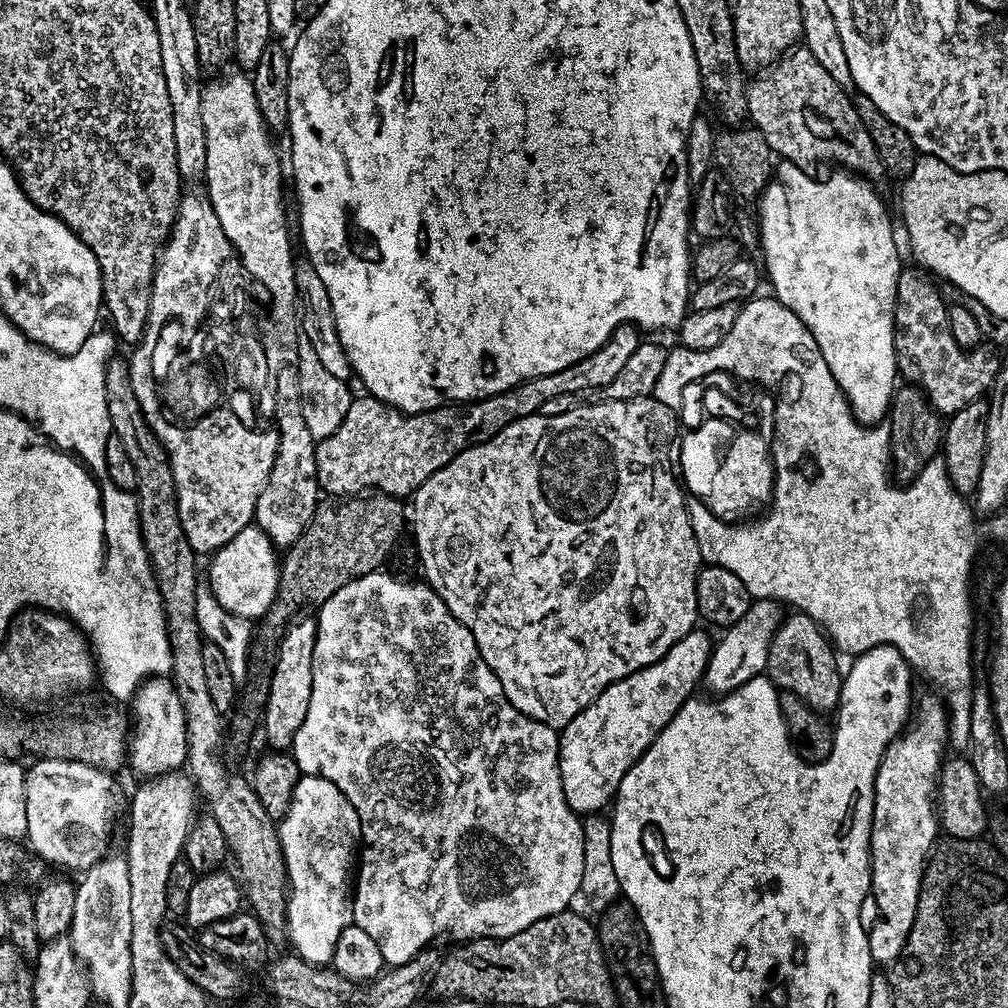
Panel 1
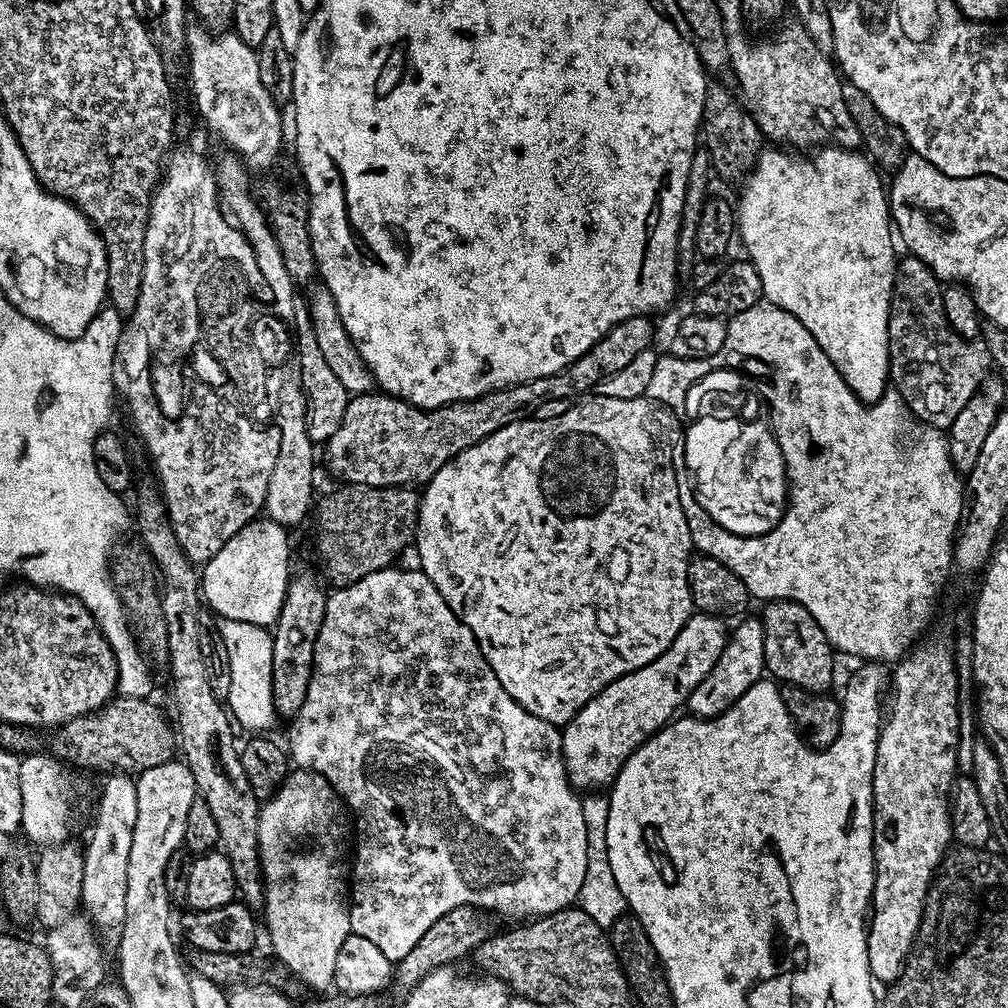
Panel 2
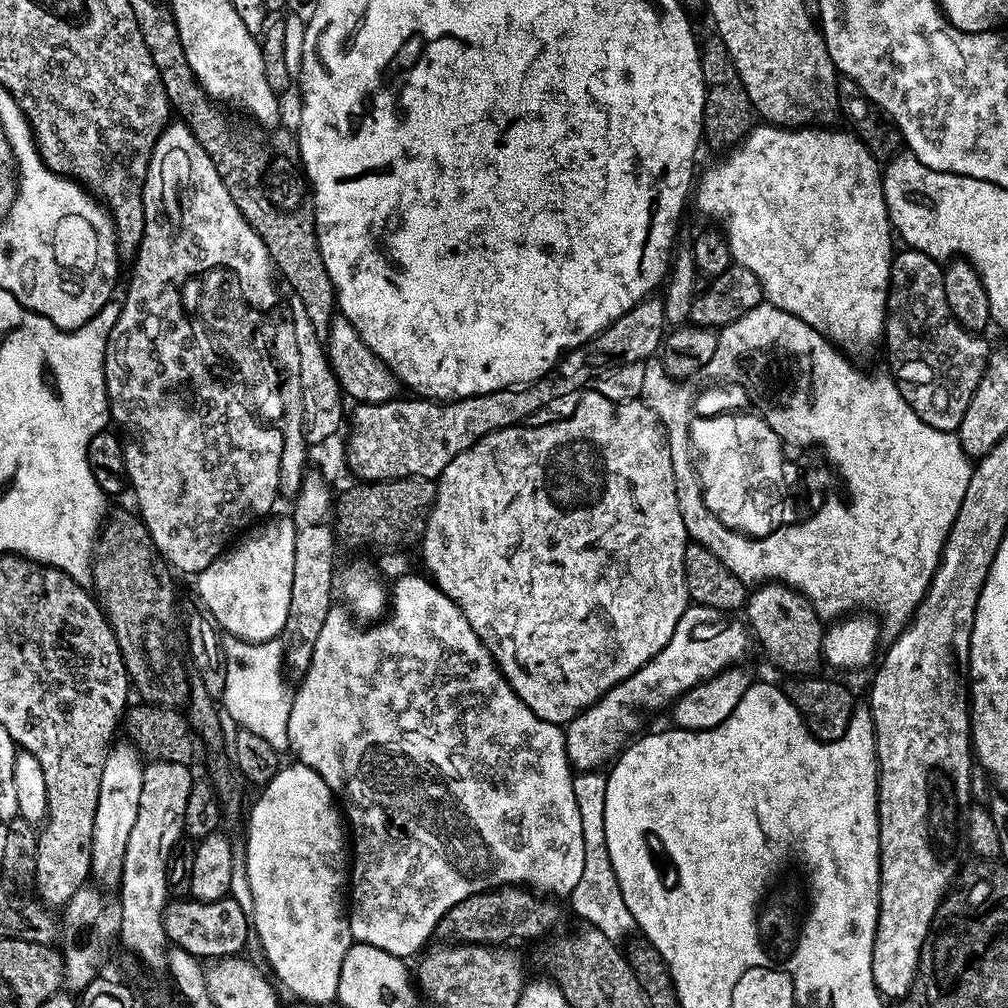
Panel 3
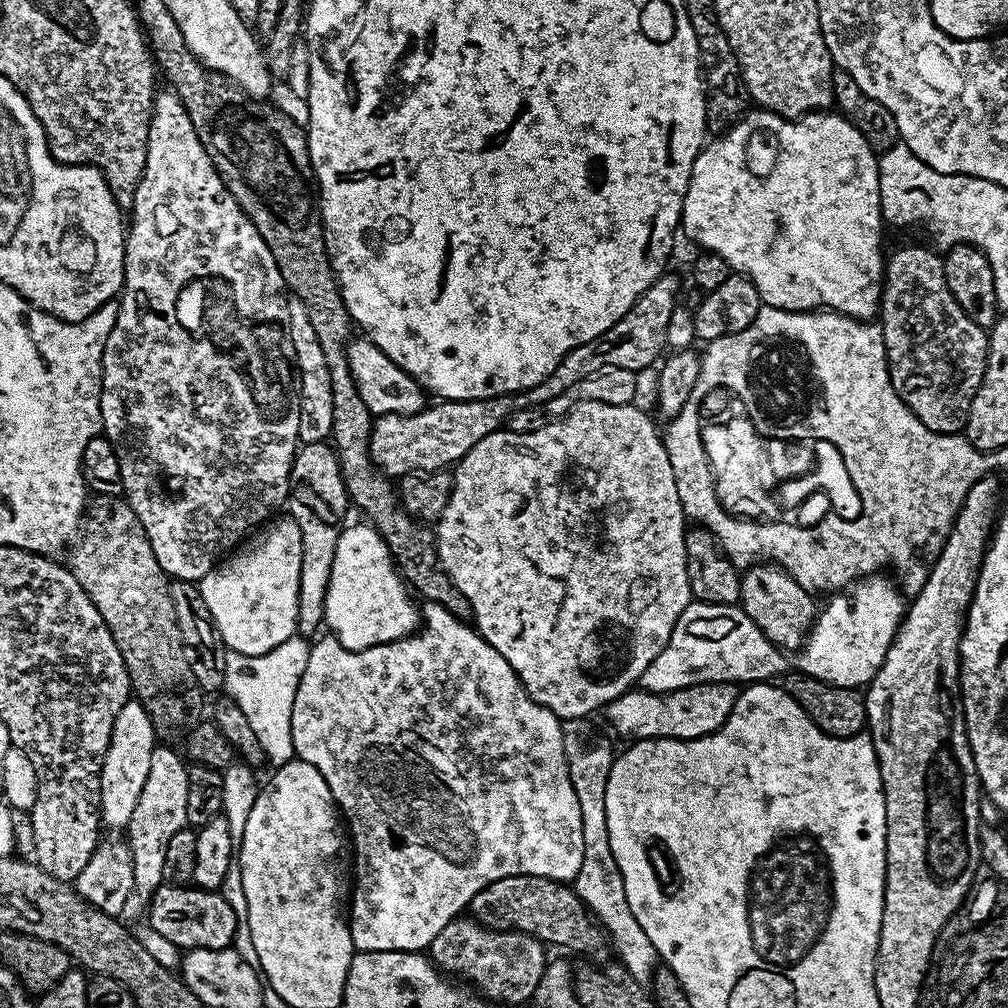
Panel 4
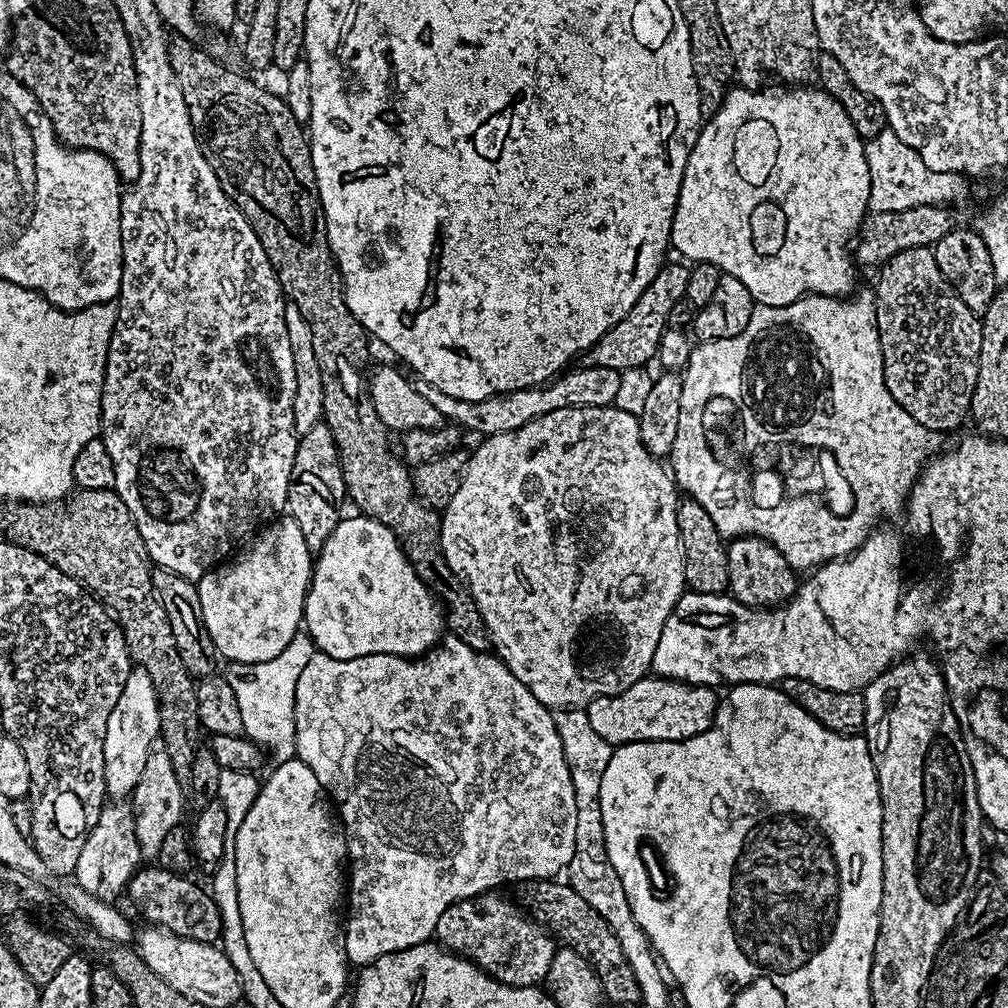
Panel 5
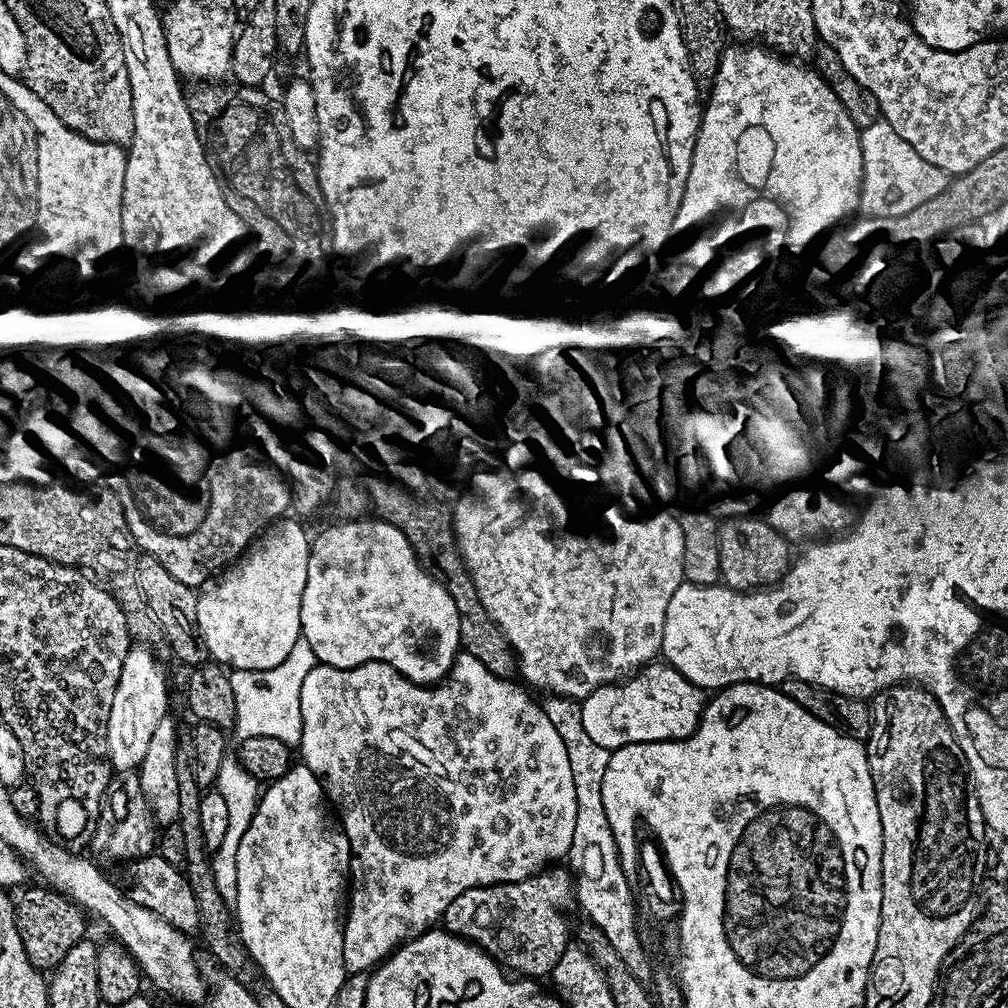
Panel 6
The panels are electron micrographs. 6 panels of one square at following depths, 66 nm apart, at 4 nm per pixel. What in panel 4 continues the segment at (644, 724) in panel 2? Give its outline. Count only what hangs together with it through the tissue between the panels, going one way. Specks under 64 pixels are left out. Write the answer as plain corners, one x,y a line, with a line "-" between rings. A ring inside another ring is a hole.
693,602
682,610
668,644
641,675
639,687
645,692
673,692
695,684
747,686
768,682
789,671
789,657
758,630
744,609
735,604

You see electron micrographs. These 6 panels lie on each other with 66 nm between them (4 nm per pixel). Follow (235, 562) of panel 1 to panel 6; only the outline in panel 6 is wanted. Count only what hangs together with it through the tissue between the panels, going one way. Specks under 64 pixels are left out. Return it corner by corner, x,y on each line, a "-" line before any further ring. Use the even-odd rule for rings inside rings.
288,519
273,523
267,531
256,537
239,562
211,577
199,589
200,636
206,642
209,657
214,658
218,665
262,670
265,666
280,663
288,655
288,649
297,642
298,601
302,598
306,567
306,536
304,540
304,528
299,524
299,519

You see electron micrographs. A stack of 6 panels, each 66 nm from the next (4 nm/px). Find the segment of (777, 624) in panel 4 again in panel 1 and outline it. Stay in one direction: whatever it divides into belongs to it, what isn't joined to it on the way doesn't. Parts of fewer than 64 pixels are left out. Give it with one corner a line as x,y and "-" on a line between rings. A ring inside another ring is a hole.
796,610
791,614
793,616
785,615
781,619
778,630
772,635
766,675
777,689
798,694
815,712
831,713
839,705
842,683
842,668
840,672
836,665
837,653
820,625
805,612

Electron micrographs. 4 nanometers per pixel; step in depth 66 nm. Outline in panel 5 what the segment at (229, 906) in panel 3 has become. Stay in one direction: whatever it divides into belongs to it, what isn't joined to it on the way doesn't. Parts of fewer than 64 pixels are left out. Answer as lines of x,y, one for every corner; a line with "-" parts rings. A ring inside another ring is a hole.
144,866
128,883
126,896
140,907
140,912
148,919
149,925
165,928
176,936
194,942
216,944
222,930
218,906
207,887
199,888
194,881
188,879
192,878
159,866

